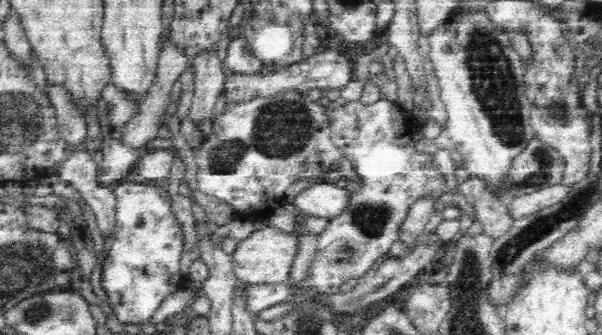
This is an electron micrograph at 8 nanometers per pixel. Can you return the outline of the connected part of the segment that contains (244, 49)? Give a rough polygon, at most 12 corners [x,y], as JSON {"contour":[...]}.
{"contour":[[241,35],[229,43],[224,67],[259,75],[266,65]]}

